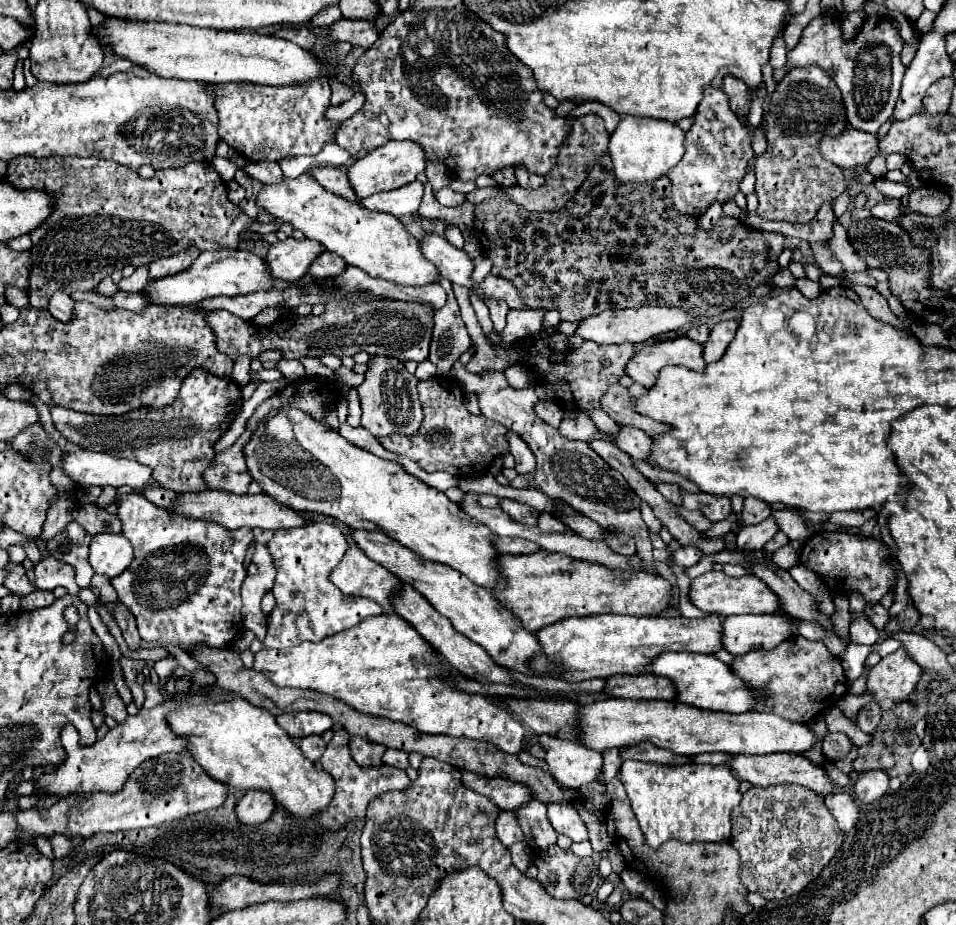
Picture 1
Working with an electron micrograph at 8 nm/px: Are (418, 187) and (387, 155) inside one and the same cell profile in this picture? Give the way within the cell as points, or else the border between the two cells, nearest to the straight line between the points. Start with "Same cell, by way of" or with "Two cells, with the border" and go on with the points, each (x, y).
Two cells, with the border (361, 201), (364, 198), (368, 198), (368, 196), (376, 195), (378, 192), (397, 190), (417, 180)

